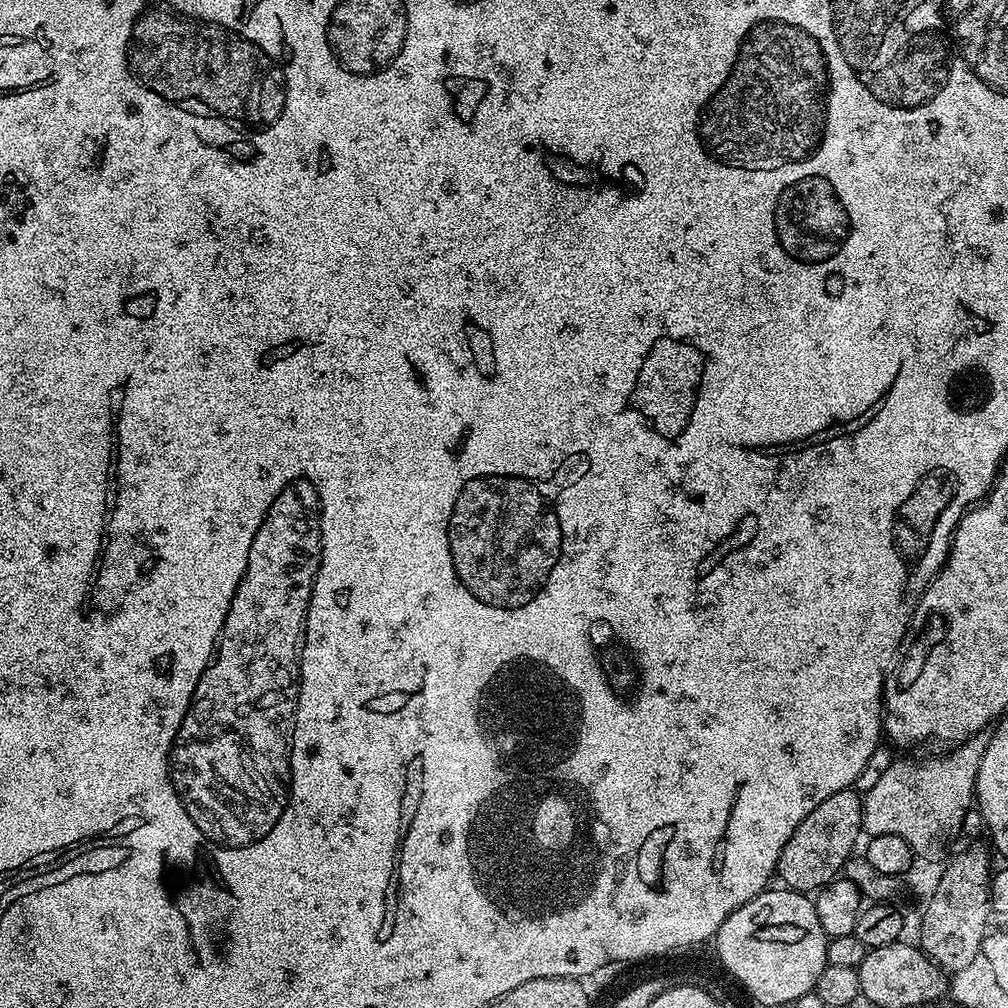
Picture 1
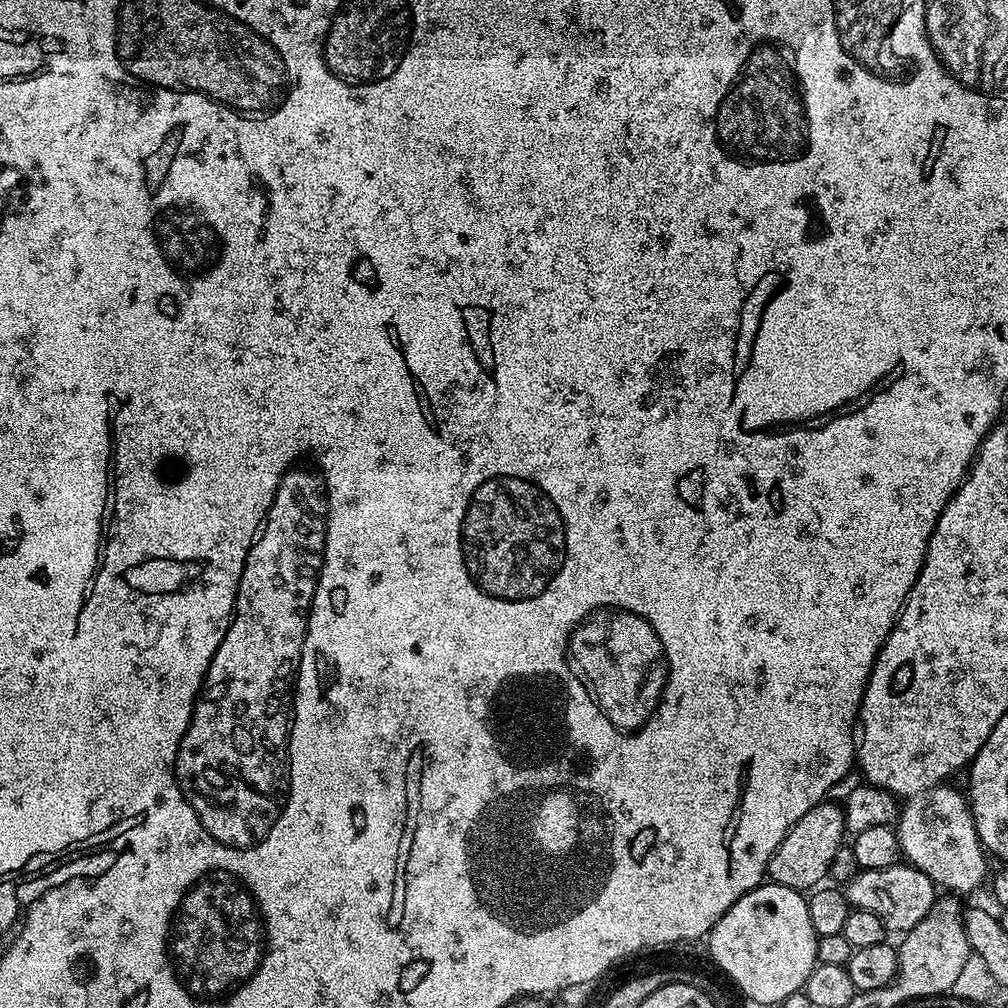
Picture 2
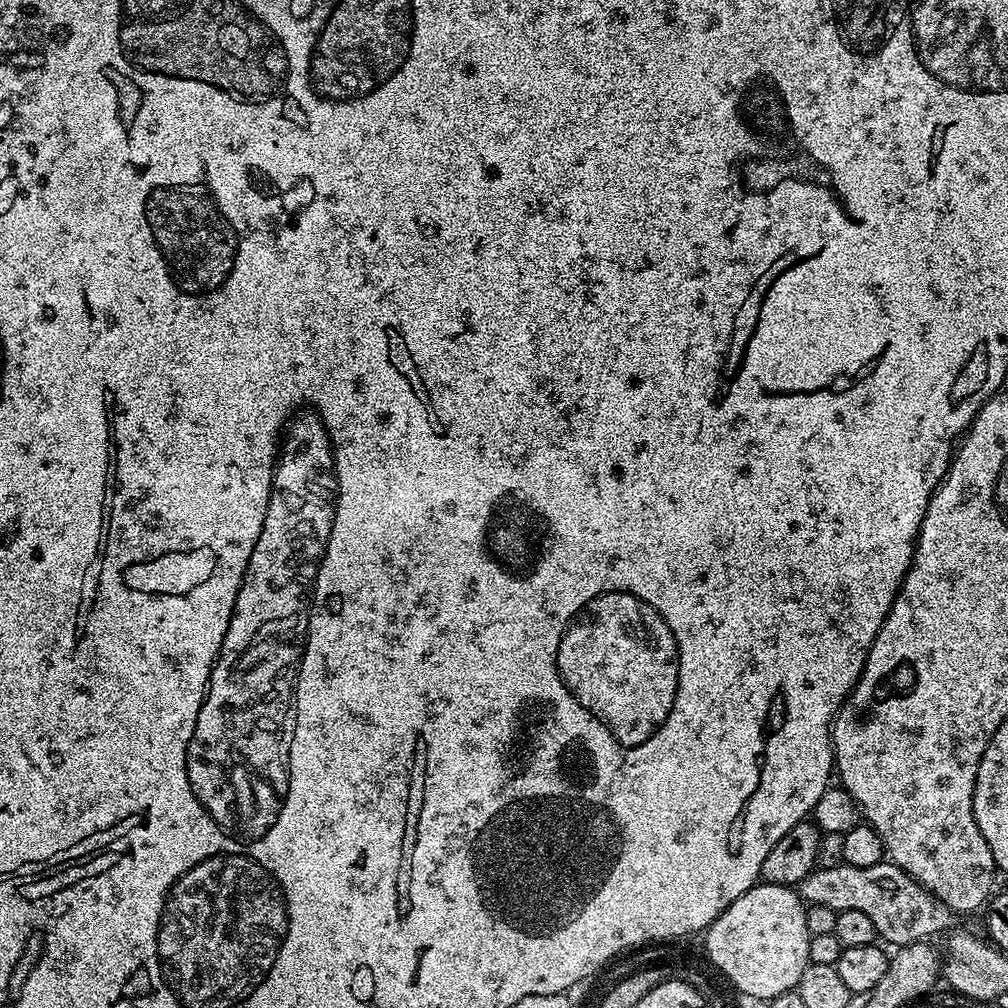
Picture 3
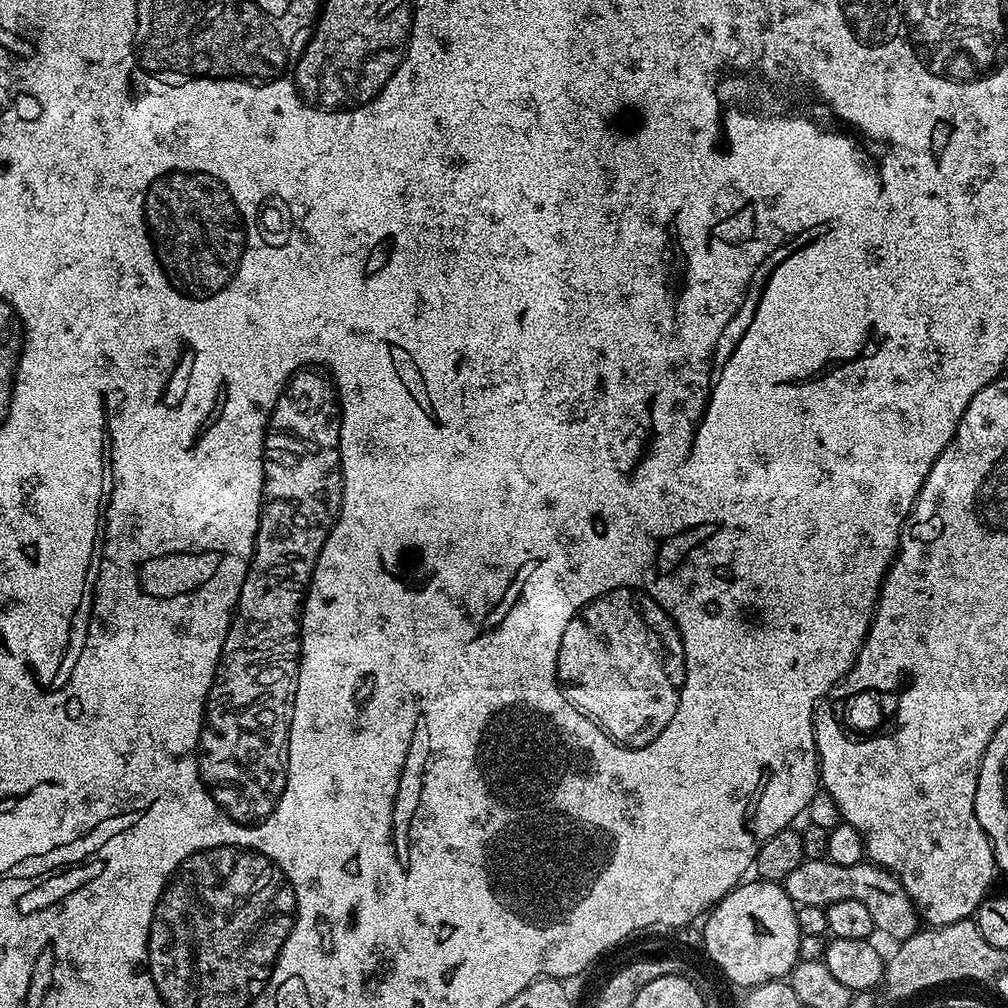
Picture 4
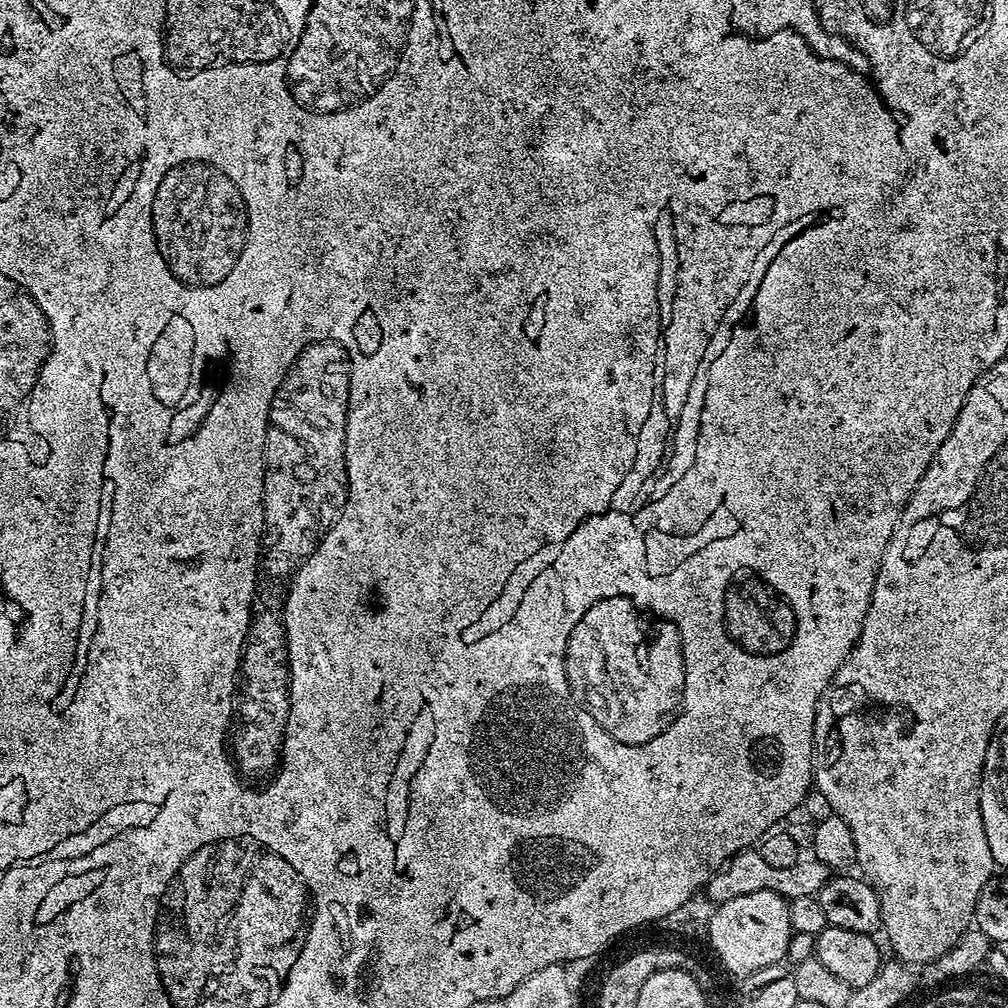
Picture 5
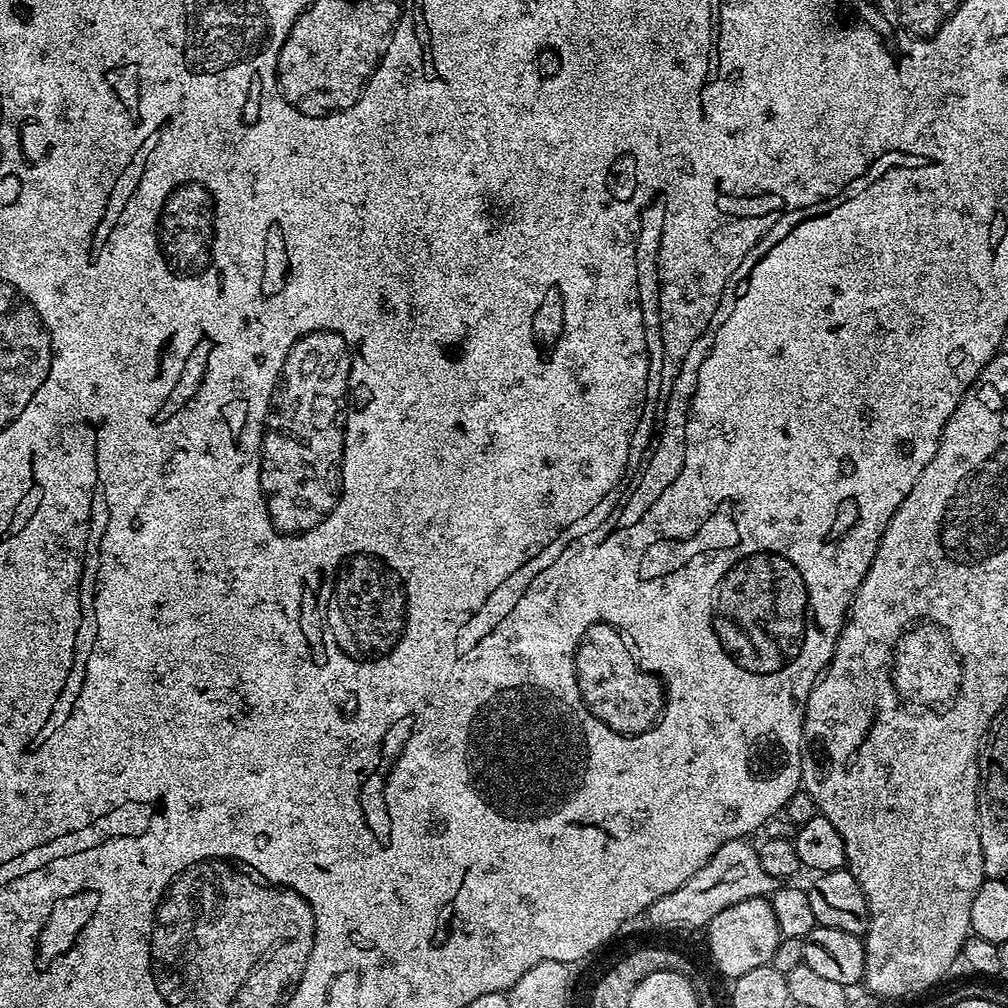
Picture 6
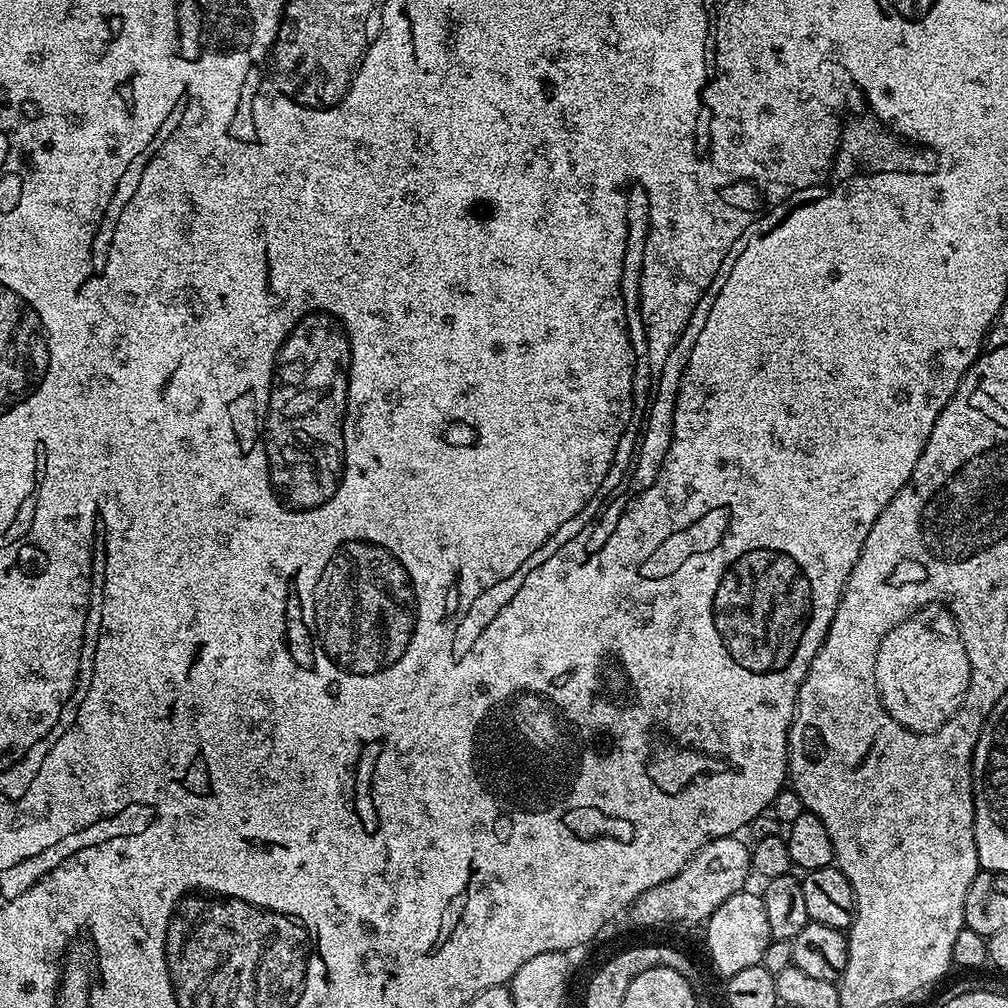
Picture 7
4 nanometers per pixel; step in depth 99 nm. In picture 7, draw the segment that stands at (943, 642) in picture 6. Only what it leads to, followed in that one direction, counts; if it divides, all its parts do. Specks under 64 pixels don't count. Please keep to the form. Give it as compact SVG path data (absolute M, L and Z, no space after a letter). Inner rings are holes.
M880 580L884 588L892 588L888 592L888 628L884 628L884 636L876 640L876 656L872 656L872 692L876 692L876 704L880 704L880 712L896 724L896 732L908 732L908 736L940 736L964 708L968 708L968 692L972 692L972 672L976 672L976 664L972 664L972 652L968 652L968 640L964 640L964 628L960 628L960 616L956 616L956 608L952 608L952 596L956 596L956 580Z

